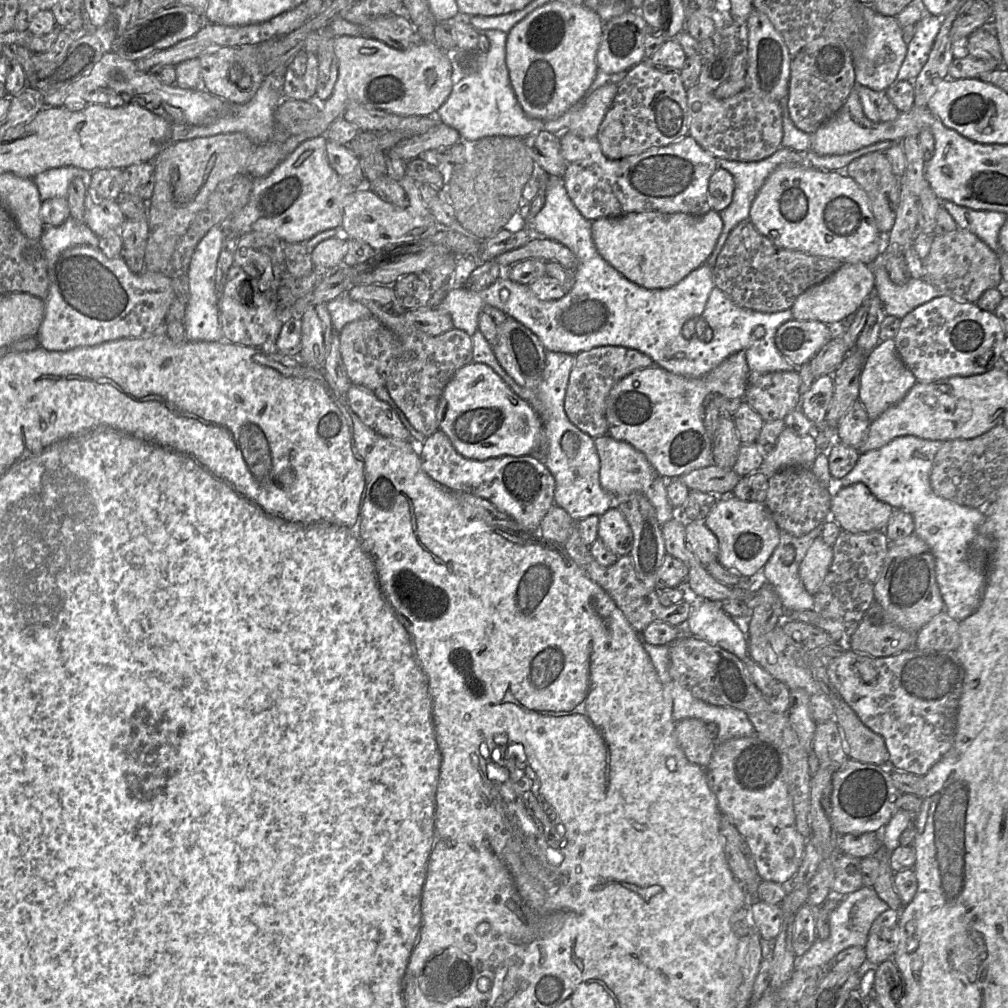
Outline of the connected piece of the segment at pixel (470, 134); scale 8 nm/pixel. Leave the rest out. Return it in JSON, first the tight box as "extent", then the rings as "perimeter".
{"extent":[436,29,573,143],"perimeter":[[[489,29],[483,33],[490,41],[490,48],[485,53],[485,62],[477,72],[470,74],[457,73],[451,94],[436,112],[439,122],[456,129],[462,141],[472,143],[490,136],[525,138],[541,131],[561,134],[568,130],[573,109],[552,121],[535,119],[526,115],[510,82],[506,63],[508,34],[496,29]]]}

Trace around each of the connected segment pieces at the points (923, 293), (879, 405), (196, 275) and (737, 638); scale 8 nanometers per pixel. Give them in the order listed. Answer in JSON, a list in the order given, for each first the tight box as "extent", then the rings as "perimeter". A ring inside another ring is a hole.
[{"extent":[871,253,940,319],"perimeter":[[[883,253],[871,263],[875,277],[874,294],[881,300],[886,315],[902,319],[913,309],[940,296],[937,288],[924,278],[910,278],[903,285],[896,285],[885,268]]]},{"extent":[859,341,917,421],"perimeter":[[[880,341],[867,354],[860,376],[859,400],[871,421],[878,418],[887,408],[898,403],[914,386],[917,379],[900,359],[895,341]]]},{"extent":[184,225,226,342],"perimeter":[[[226,225],[212,227],[199,242],[189,265],[188,280],[190,297],[186,305],[184,326],[186,339],[190,342],[218,342],[224,336],[220,325],[216,291],[216,269],[226,234]]]},{"extent":[687,597,749,660],"perimeter":[[[696,597],[687,621],[690,633],[696,638],[723,648],[740,660],[749,657],[748,636],[723,611],[721,601]]]}]

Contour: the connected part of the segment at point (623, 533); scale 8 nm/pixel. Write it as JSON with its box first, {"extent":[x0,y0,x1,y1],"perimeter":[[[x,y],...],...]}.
{"extent":[598,504,633,557],"perimeter":[[[615,504],[599,516],[598,538],[618,557],[630,553],[633,534],[624,515]]]}

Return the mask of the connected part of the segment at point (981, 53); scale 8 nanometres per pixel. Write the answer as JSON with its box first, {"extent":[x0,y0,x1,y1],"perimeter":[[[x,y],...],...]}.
{"extent":[967,21,1003,67],"perimeter":[[[993,21],[975,30],[967,39],[967,52],[982,60],[995,60],[1003,67],[1003,57]]]}

